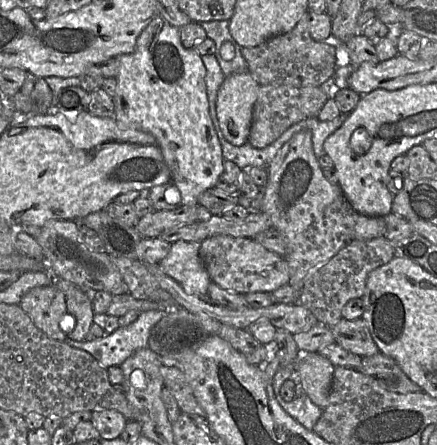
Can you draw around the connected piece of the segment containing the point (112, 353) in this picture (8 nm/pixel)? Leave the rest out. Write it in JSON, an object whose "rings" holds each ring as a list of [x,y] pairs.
{"rings":[[[161,310],[141,312],[133,323],[120,326],[102,338],[77,341],[67,336],[65,342],[91,354],[105,369],[120,366],[137,350],[148,347],[150,334],[164,314],[165,312]]]}

